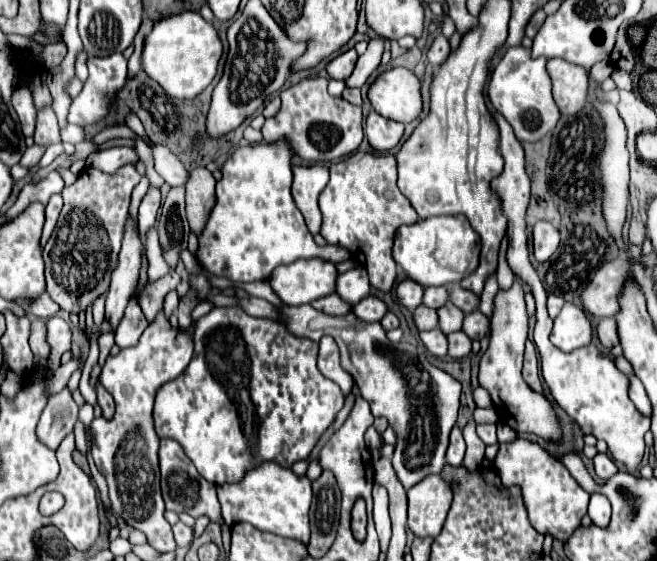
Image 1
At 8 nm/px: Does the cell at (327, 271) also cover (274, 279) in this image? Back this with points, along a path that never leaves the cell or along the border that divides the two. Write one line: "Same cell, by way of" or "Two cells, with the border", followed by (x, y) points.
Same cell, by way of (302, 269)

